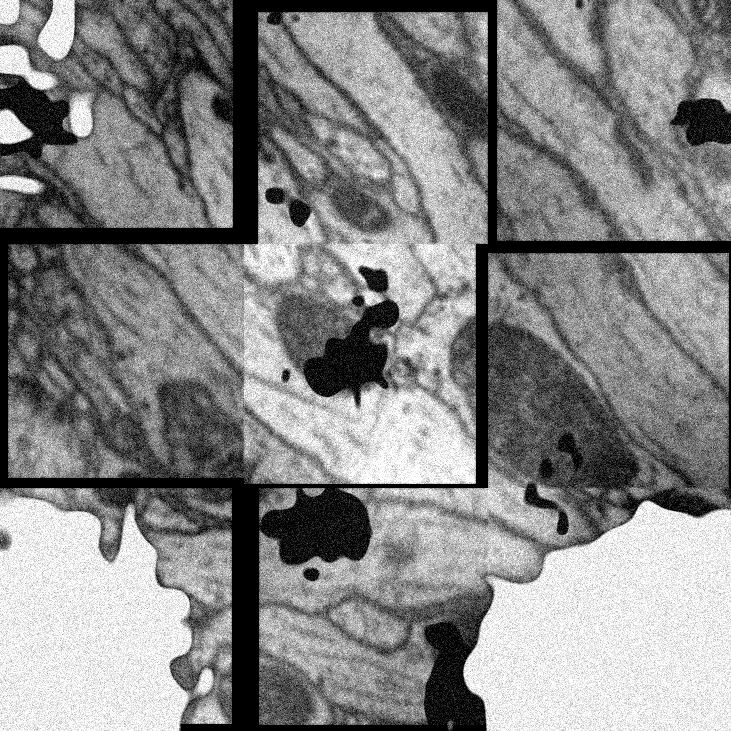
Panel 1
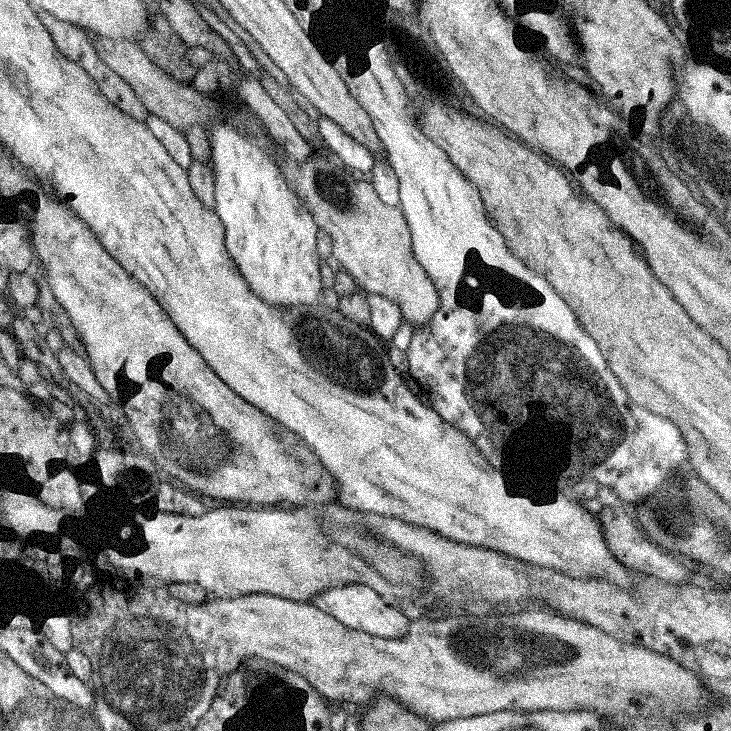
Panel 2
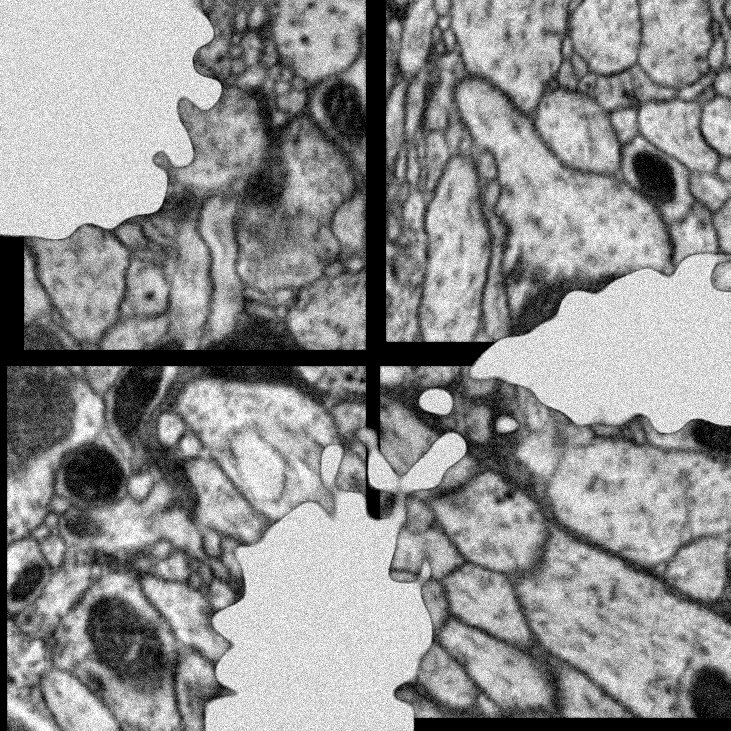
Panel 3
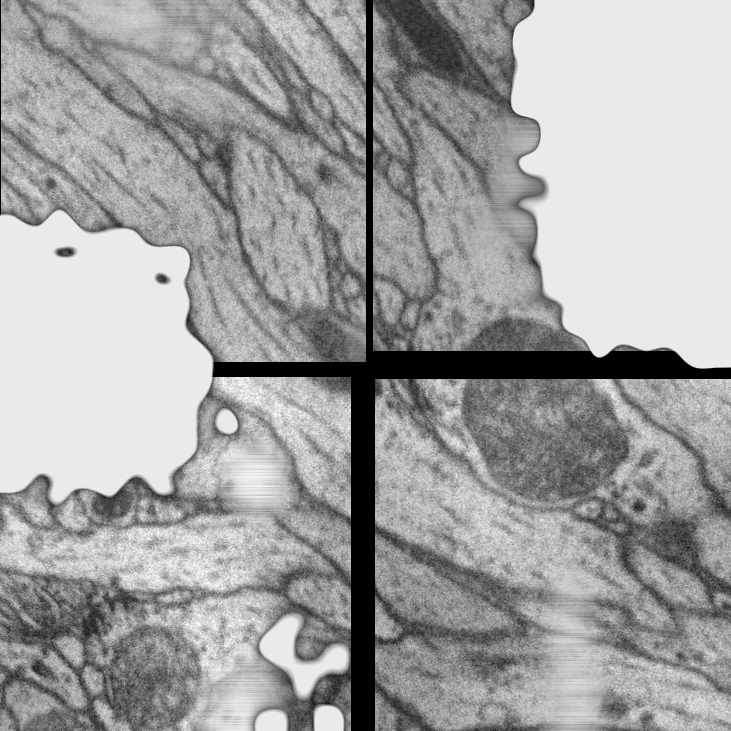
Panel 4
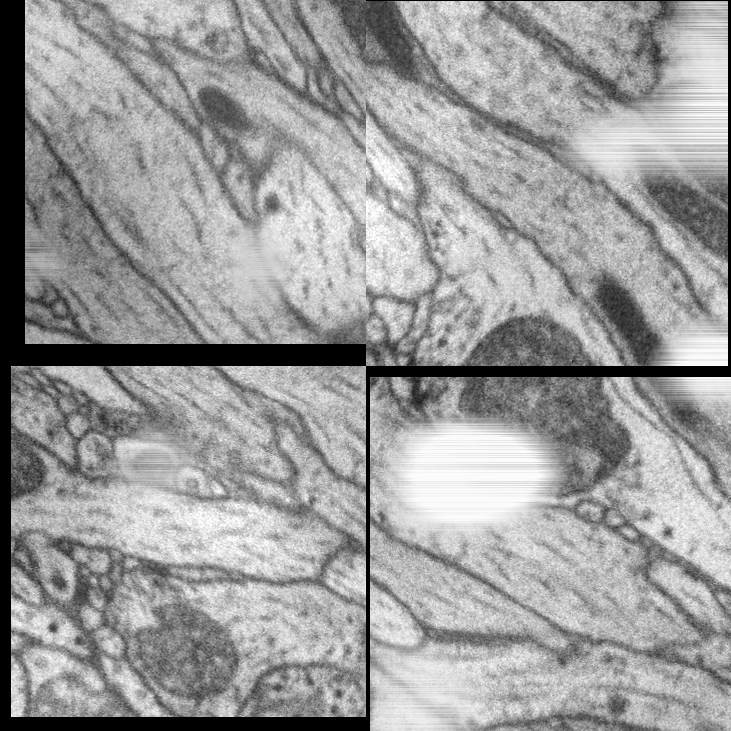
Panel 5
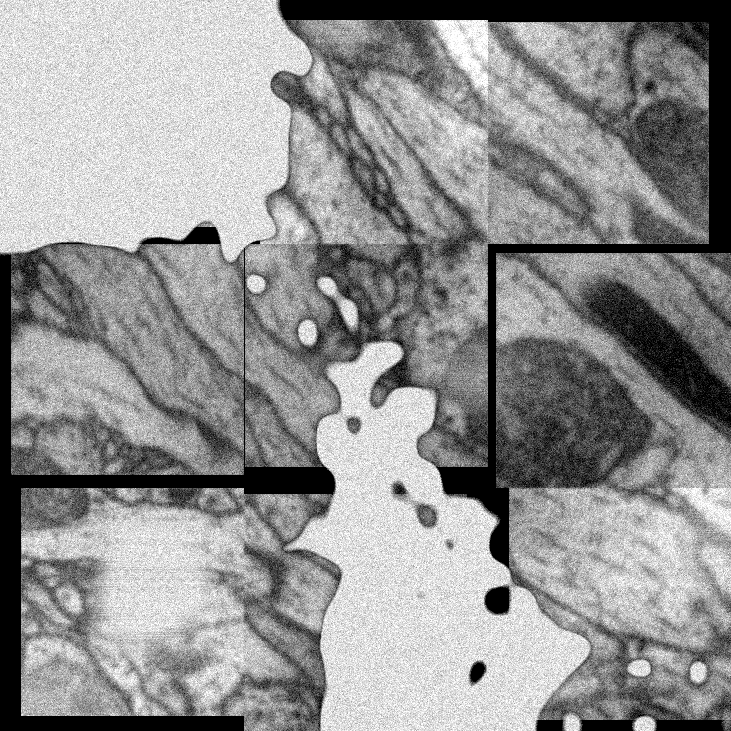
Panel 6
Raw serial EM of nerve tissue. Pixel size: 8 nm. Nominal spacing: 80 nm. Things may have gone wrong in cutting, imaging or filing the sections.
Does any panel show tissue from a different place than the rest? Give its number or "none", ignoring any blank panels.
3

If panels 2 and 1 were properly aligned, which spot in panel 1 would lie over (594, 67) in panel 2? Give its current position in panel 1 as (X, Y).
(605, 60)

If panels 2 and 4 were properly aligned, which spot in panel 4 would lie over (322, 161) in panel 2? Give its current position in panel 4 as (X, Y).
(326, 150)

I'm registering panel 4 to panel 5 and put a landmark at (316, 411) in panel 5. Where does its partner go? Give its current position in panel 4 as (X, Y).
(284, 417)

